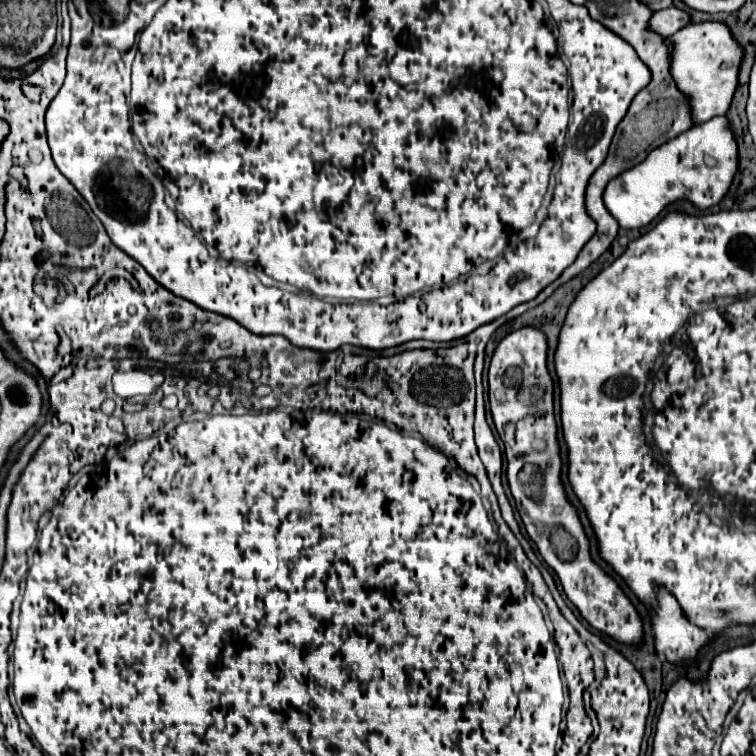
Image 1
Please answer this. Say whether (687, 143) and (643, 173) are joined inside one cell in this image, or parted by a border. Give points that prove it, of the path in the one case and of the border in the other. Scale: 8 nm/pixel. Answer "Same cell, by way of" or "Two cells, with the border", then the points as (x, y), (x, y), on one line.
Same cell, by way of (663, 155)

